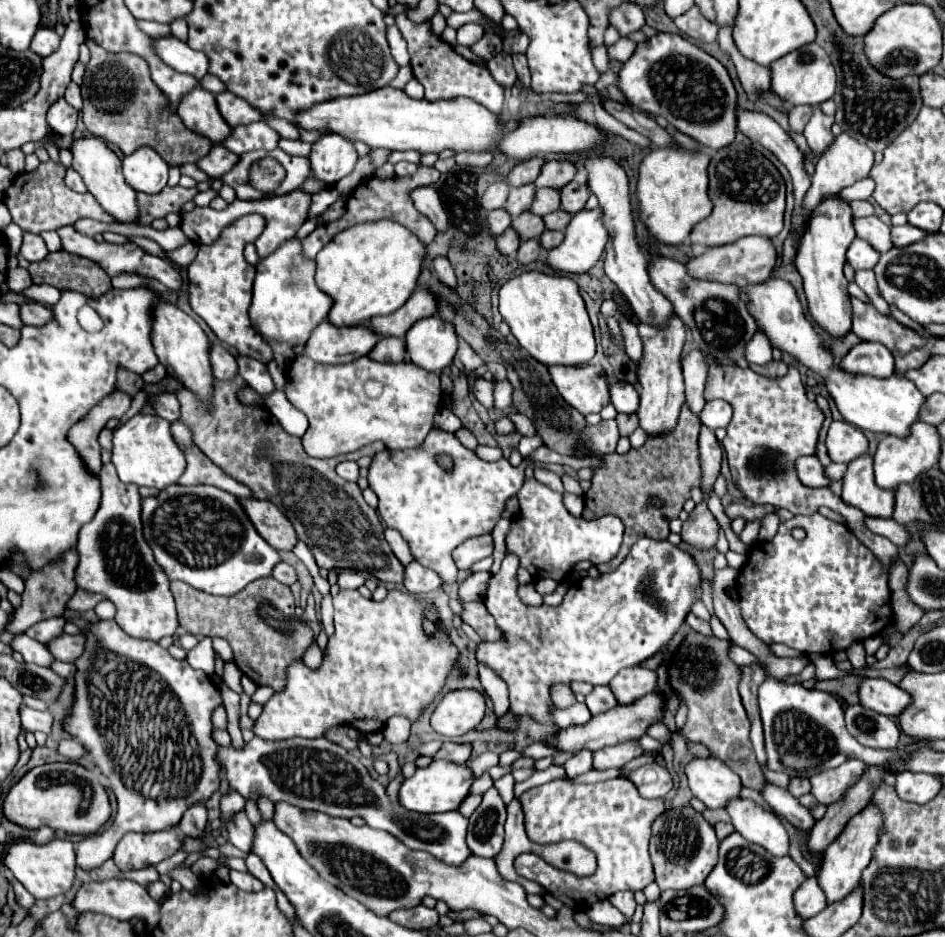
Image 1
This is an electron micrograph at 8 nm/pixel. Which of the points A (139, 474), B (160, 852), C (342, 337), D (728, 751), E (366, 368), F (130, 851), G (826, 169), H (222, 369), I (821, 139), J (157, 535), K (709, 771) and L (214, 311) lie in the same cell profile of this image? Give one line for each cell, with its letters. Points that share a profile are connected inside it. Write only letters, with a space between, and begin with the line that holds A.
A
B F
C
D
E
G
H
I
J
K
L

